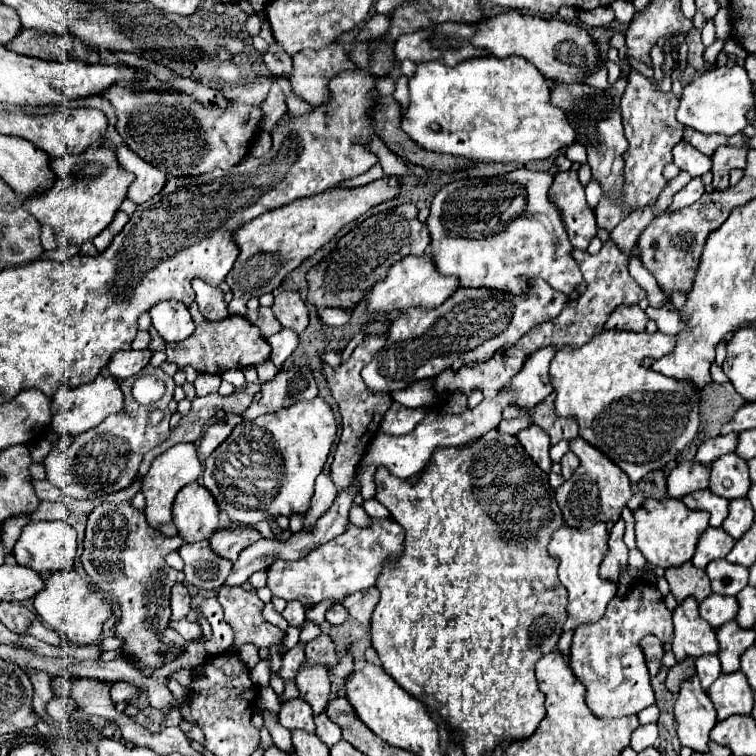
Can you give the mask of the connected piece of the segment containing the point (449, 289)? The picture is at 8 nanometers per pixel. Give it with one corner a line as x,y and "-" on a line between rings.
410,256
410,258
402,258
402,262
396,262
390,268
390,274
386,274
384,280
378,280
366,292
366,310
368,314
380,314
380,316
402,314
410,308
430,310
430,308
438,308
456,288
458,288
458,280
438,274
430,256
420,256
420,258

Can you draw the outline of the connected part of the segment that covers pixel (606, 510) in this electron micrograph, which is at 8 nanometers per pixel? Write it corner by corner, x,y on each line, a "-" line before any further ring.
578,436
578,438
570,440
570,450
580,458
580,466
556,490
556,500
562,510
564,522
568,526
580,528
580,530
586,530
596,522
608,522
608,520
616,522
620,518
622,508
632,498
630,480
618,466
614,466
614,462
610,462
610,458
606,458
598,448
590,446
590,442
586,442
584,438

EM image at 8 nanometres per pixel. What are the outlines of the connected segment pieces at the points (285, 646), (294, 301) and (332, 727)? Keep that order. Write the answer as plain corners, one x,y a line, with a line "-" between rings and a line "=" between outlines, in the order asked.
289,627
286,630
286,636
281,646
281,651
286,652
299,642
300,629
=
294,290
278,294
274,298
272,312
278,318
278,322
282,324
282,328
290,328
290,330
294,330
298,334
304,332
304,328
308,326
308,320
310,320
304,300
=
326,712
322,714
316,714
314,716
314,722
316,722
316,734
322,738
322,742
326,742
326,746
334,746
336,742
342,740
342,730
338,724
334,724

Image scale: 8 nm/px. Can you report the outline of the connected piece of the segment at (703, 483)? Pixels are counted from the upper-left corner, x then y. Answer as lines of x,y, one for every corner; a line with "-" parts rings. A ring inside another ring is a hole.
680,462
668,474
668,496
670,498
684,498
690,492
708,488
710,470
704,464
696,462

